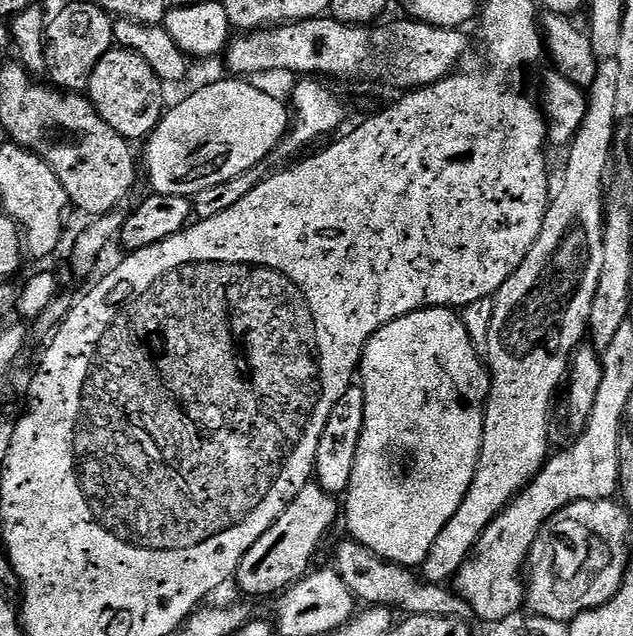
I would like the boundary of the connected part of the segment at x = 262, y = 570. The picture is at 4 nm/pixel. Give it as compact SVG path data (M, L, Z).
M311 483L299 491L296 499L292 499L290 506L281 513L276 519L276 523L272 523L272 527L268 527L268 531L264 531L264 535L260 535L260 539L250 548L244 555L244 559L238 565L236 574L236 582L250 597L266 597L269 593L274 595L281 594L287 590L295 581L301 580L306 574L311 572L314 564L314 556L318 553L318 548L322 545L322 540L326 537L326 532L334 525L334 520L339 520L340 505L338 505L333 496L325 493L317 483Z

